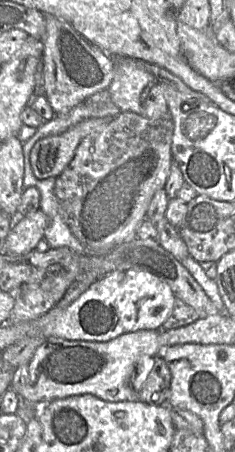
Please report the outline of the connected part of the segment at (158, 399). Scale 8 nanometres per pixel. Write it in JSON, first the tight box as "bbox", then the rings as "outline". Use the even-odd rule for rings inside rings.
{"bbox":[136,358,171,405],"outline":[[[153,358],[153,365],[147,375],[144,384],[136,392],[138,401],[150,405],[166,405],[170,395],[171,372],[162,358]]]}

